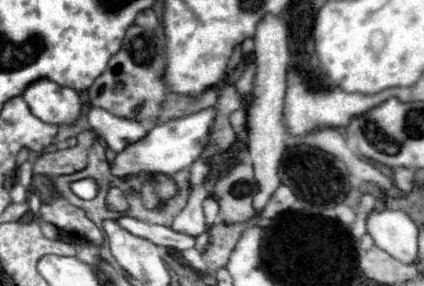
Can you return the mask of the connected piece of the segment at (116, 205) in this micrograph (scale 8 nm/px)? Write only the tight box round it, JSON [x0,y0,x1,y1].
[107,187,127,213]

